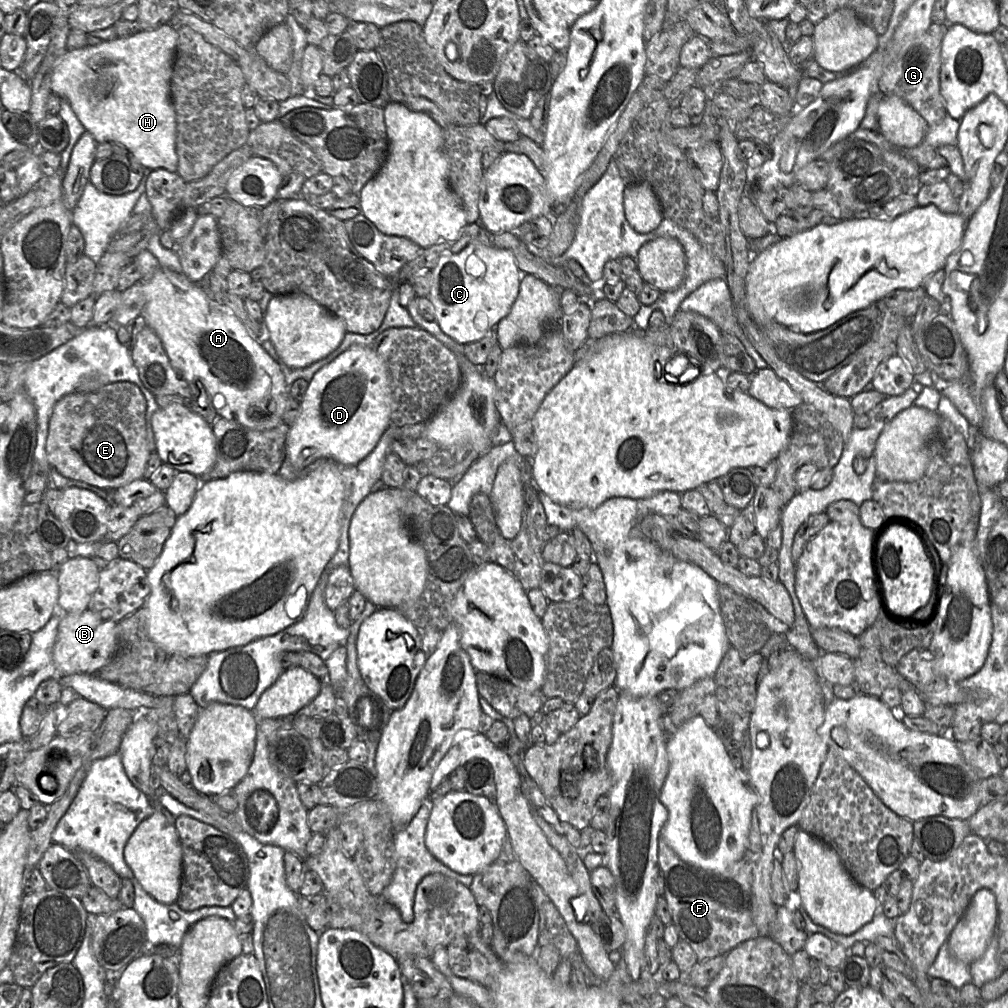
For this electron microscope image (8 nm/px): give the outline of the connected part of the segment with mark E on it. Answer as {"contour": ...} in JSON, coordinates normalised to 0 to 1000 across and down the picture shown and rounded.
{"contour":[[[114,379],[93,389],[73,388],[56,399],[49,417],[46,452],[50,463],[62,472],[85,478],[103,486],[115,486],[141,475],[149,452],[145,430],[146,399],[137,383]]]}

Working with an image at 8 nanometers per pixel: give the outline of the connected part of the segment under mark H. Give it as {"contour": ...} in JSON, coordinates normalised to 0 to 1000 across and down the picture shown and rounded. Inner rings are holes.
{"contour":[[[165,24],[152,31],[140,31],[129,37],[116,37],[96,46],[87,45],[67,50],[53,66],[52,93],[59,94],[68,101],[78,120],[97,143],[120,142],[143,166],[176,171],[175,113],[169,93],[176,40],[176,27]]]}

